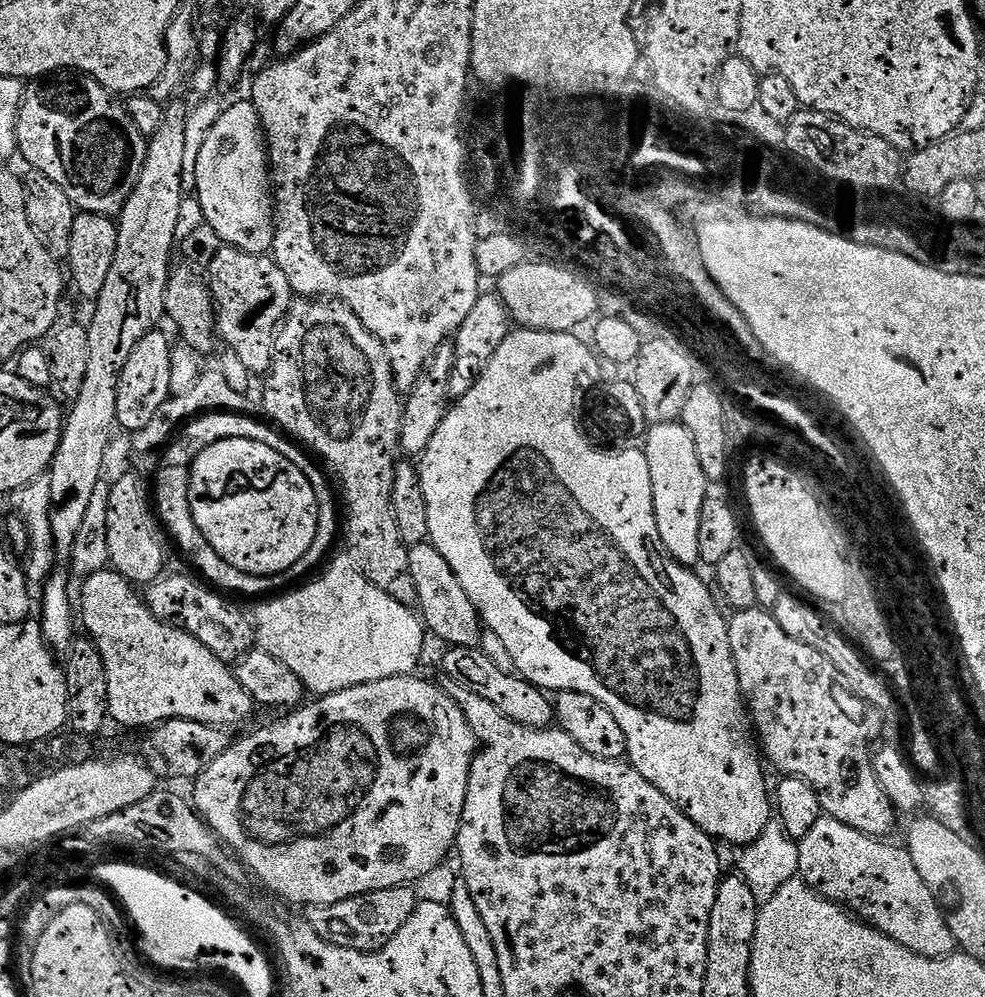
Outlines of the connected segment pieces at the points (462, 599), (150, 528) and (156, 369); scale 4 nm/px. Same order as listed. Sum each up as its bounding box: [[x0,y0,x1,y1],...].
[[408,542,482,649],[106,472,165,586],[116,330,173,434]]

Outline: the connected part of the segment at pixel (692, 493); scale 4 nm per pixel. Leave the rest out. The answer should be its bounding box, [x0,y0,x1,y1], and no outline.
[642,423,710,565]

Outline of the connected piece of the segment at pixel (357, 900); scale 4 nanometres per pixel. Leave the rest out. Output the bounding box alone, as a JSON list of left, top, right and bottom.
[307,887,417,952]

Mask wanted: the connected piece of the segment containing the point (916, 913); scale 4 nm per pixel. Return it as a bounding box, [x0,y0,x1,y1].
[798,814,958,960]

